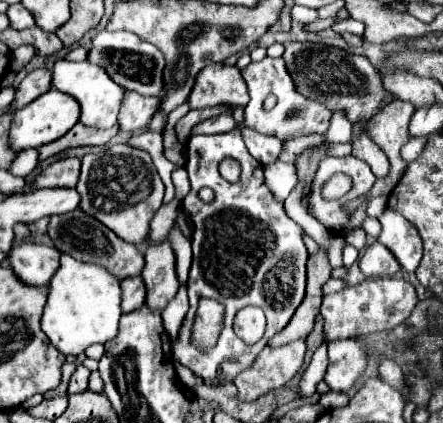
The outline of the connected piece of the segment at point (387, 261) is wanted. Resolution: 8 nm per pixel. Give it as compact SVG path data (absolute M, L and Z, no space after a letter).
M375 241L373 245L369 245L365 249L363 257L359 259L359 267L367 277L395 275L401 269L401 265L393 257L393 253L389 249L385 249L385 245L381 245L379 241Z

